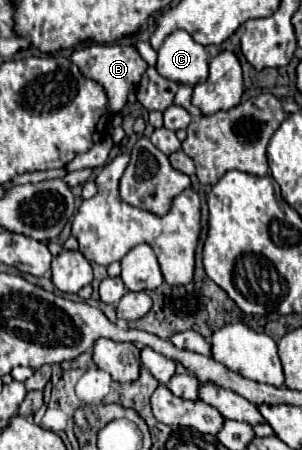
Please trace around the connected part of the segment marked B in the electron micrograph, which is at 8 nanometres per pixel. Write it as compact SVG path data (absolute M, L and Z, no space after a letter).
M93 43L93 45L87 45L87 47L81 47L77 49L73 55L71 55L71 61L81 67L83 75L101 83L109 95L109 109L113 113L119 113L125 109L127 105L127 95L129 95L129 89L133 89L141 75L145 73L147 69L147 63L141 59L141 55L137 53L135 47L131 45L107 45L107 43Z

